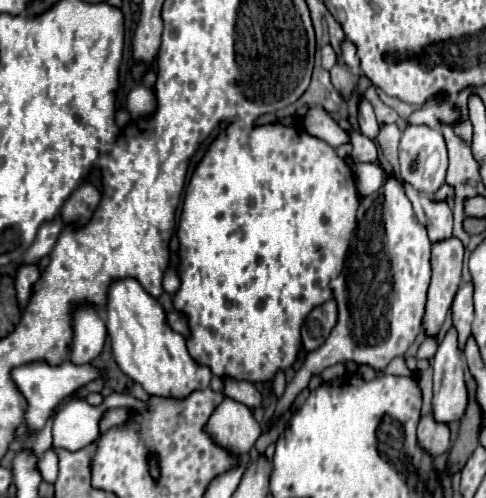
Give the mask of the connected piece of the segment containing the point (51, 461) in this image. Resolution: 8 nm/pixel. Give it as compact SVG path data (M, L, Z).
M49 448L43 456L39 456L39 474L43 476L43 480L47 482L55 482L57 478L57 452L53 448Z

